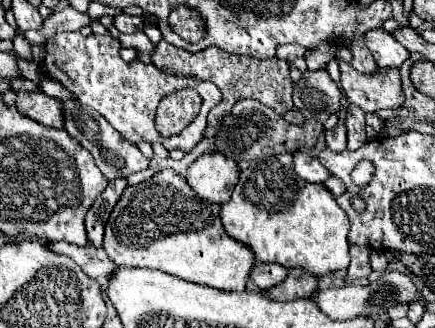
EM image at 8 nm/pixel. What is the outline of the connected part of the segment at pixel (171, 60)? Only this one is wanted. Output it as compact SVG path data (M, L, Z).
M161 40L157 44L155 52L151 54L151 60L163 72L177 74L177 76L195 76L195 78L201 78L201 80L211 80L221 88L223 100L221 100L221 104L215 106L215 110L209 112L204 138L215 136L215 133L219 130L221 118L225 114L229 114L233 104L239 102L241 98L259 100L261 104L273 108L277 114L285 114L285 112L289 112L293 108L293 102L291 102L293 82L291 82L289 66L287 66L285 60L279 60L279 58L259 60L259 58L235 56L235 54L223 52L223 50L215 48L215 46L209 46L209 48L201 50L201 52L197 52L197 54L193 54L193 52L183 50L183 48L175 48L173 44L169 44L165 40Z

